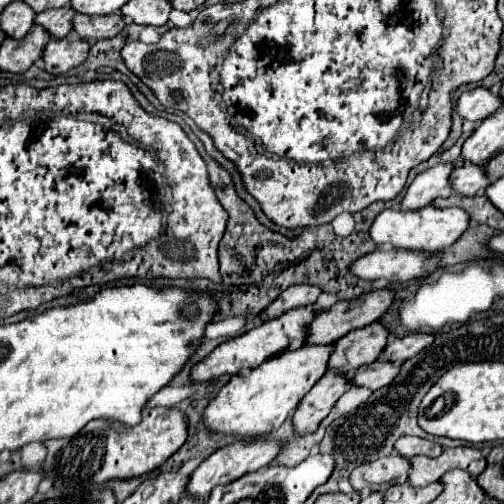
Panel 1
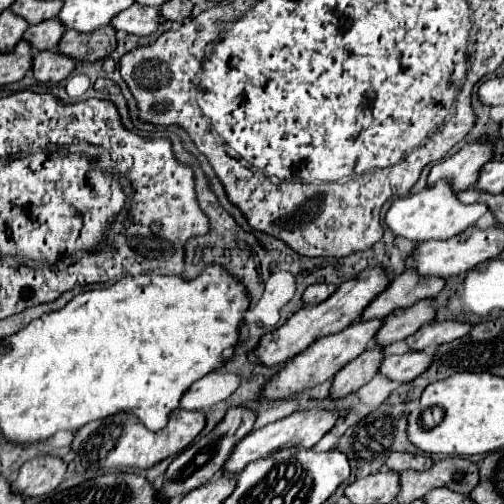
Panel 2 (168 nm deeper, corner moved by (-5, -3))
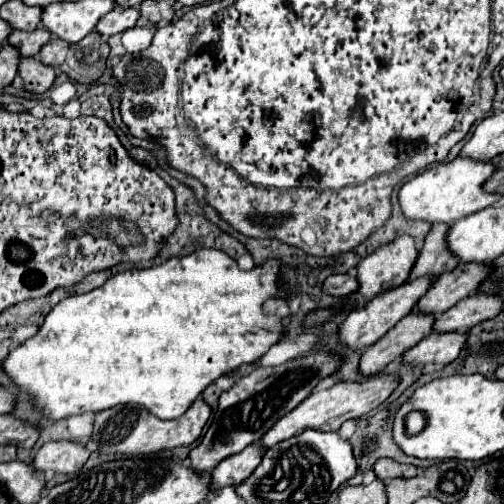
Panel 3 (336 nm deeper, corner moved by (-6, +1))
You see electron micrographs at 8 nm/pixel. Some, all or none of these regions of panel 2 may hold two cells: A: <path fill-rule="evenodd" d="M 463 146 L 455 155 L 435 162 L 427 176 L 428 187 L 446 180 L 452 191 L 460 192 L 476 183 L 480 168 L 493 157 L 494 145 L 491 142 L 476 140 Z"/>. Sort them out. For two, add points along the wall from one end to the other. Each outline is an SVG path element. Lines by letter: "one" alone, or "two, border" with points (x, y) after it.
A: one

